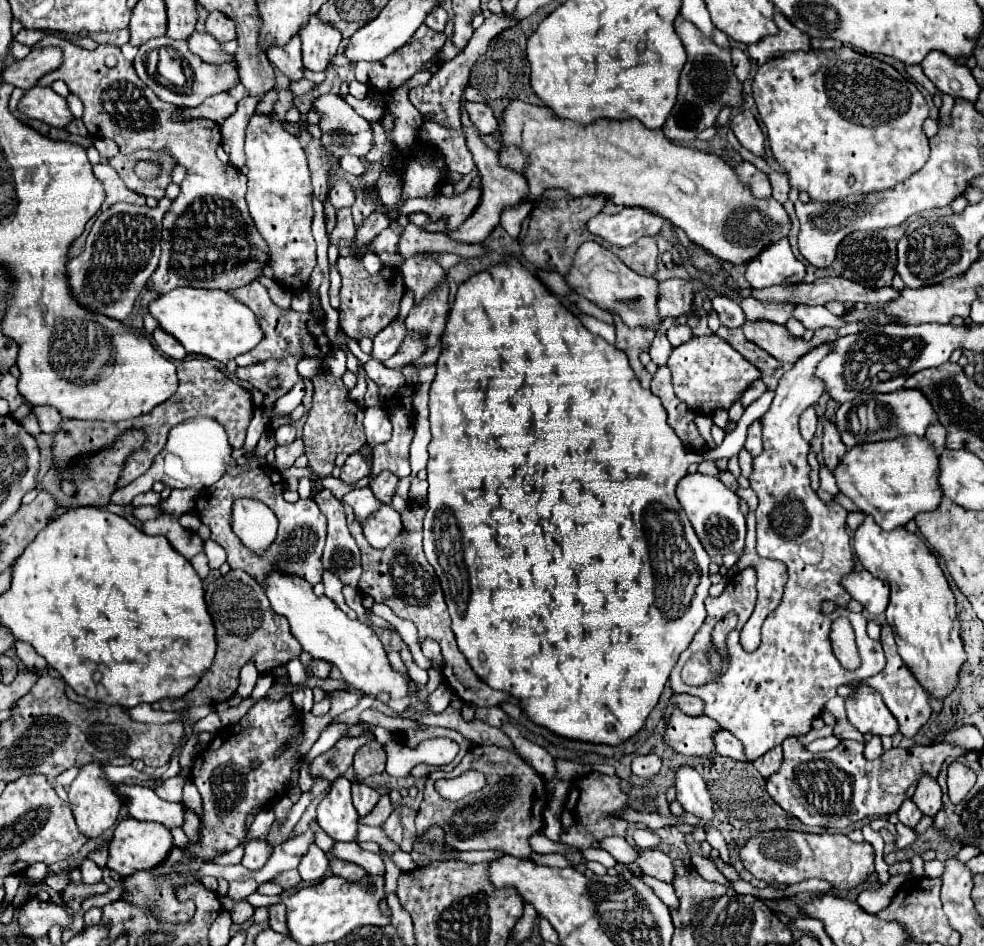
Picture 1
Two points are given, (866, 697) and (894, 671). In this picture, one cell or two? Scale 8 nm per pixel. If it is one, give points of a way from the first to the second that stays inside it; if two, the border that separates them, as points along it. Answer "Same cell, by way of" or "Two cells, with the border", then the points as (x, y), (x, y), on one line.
Two cells, with the border (859, 685), (873, 687), (875, 691), (881, 694), (885, 705), (887, 705), (889, 711), (893, 713), (897, 723), (899, 723), (899, 732)

